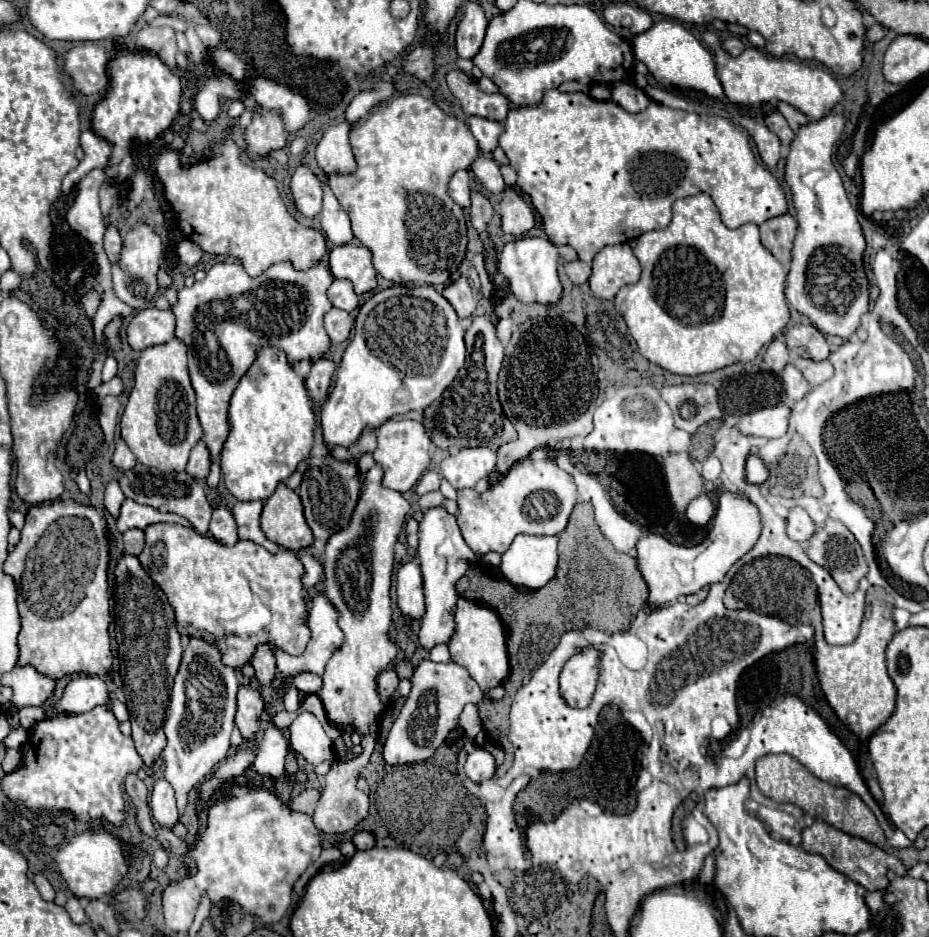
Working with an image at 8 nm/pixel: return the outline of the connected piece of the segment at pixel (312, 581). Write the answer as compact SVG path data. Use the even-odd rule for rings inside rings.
M307 549L299 551L299 553L297 553L297 557L301 559L301 563L303 563L303 567L305 567L303 585L305 585L307 589L311 589L311 587L315 587L317 583L321 583L321 581L323 581L323 567L319 565L319 561L317 561L317 559L313 559L313 557L309 555L309 551L307 551Z

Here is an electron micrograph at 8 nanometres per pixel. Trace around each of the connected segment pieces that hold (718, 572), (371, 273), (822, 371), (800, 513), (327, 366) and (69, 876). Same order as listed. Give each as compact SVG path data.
M721 493L713 527L703 543L692 547L674 545L665 537L650 531L644 531L637 543L637 567L649 587L647 607L657 607L669 601L675 601L681 595L697 593L705 585L721 581L731 565L741 559L759 539L761 521L757 507L747 501L743 495Z
M339 245L331 249L331 273L337 279L349 279L355 287L355 293L367 293L375 289L375 269L371 265L371 251L363 245Z
M793 357L791 363L803 373L803 377L813 387L827 381L833 375L833 365L829 361L813 361L813 359L803 359L803 357Z
M801 507L791 509L787 517L787 535L799 543L807 543L815 535L815 523L811 521L805 509Z
M325 357L311 365L309 377L307 377L307 381L305 381L305 387L307 387L307 391L309 391L311 403L323 403L323 401L327 399L333 371L335 371L335 365L333 365L329 359L325 359Z
M101 825L95 827L95 831L87 831L71 839L67 845L63 845L57 853L57 865L59 865L61 877L67 881L69 891L81 899L99 899L103 895L109 895L115 883L127 873L123 845L117 841L117 837L107 833Z

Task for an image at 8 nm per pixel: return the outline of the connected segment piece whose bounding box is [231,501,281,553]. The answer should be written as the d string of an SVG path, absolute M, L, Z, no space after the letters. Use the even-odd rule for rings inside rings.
M237 501L233 505L233 517L237 521L237 527L239 527L239 539L249 539L249 541L255 541L257 545L277 553L281 547L273 541L269 541L265 537L265 533L261 531L259 527L259 517L261 517L261 511L263 511L263 501Z

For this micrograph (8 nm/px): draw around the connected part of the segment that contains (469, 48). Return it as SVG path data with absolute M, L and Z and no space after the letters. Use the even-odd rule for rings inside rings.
M467 1L463 19L459 21L455 33L455 47L459 57L471 59L479 51L485 37L485 27L487 27L487 17L481 5L477 1Z

